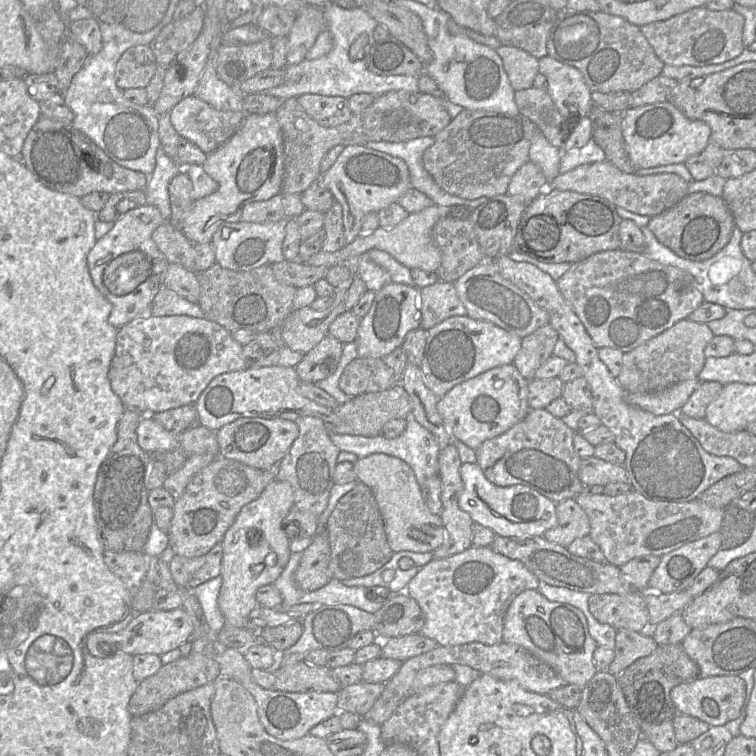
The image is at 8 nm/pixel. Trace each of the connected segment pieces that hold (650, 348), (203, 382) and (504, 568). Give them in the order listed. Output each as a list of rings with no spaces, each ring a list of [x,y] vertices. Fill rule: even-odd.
[[[688,318],[681,320],[644,344],[624,353],[617,382],[627,393],[652,393],[686,380],[697,379],[706,361],[704,350],[713,338],[714,334],[707,324]]]
[[[140,314],[118,329],[108,377],[125,408],[148,415],[194,405],[213,378],[245,368],[243,345],[218,323],[188,315]]]
[[[469,547],[447,558],[433,559],[410,580],[405,593],[413,598],[423,611],[425,622],[419,632],[435,640],[438,645],[452,646],[479,642],[494,645],[502,642],[506,611],[514,598],[524,590],[539,586],[539,579],[519,560],[509,559],[490,547]]]

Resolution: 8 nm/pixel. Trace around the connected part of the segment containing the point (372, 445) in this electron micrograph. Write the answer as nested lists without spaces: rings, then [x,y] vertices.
[[[408,416],[405,420],[407,421],[405,431],[396,438],[387,438],[383,434],[366,437],[360,435],[337,434],[330,431],[329,437],[340,451],[354,453],[358,459],[376,453],[383,453],[403,460],[413,470],[416,480],[421,487],[426,480],[439,473],[438,459],[440,448],[433,435],[426,428],[421,426],[412,416]]]

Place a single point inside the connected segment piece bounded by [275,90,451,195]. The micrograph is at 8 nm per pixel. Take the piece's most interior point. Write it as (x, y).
(396, 116)

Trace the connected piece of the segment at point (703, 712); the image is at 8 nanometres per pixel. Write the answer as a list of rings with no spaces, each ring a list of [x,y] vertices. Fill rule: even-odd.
[[[739,675],[698,677],[674,686],[670,696],[679,714],[696,717],[710,726],[721,726],[740,716],[746,697],[746,682]]]

